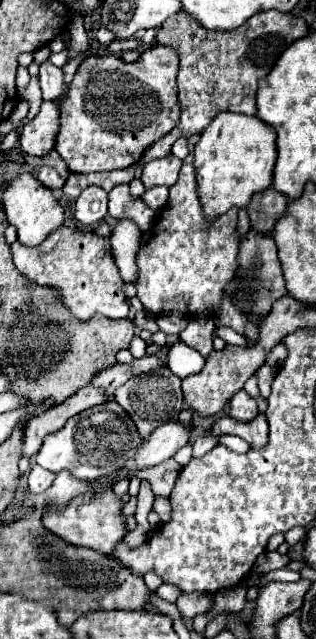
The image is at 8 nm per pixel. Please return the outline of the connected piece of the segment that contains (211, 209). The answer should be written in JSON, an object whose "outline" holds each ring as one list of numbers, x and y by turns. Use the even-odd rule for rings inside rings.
{"outline":[[218,112,194,146,198,194,202,196,206,218,214,220,214,216,228,212,232,206,244,208,254,192,270,188,276,156,276,130,270,124,262,122,258,116]]}

